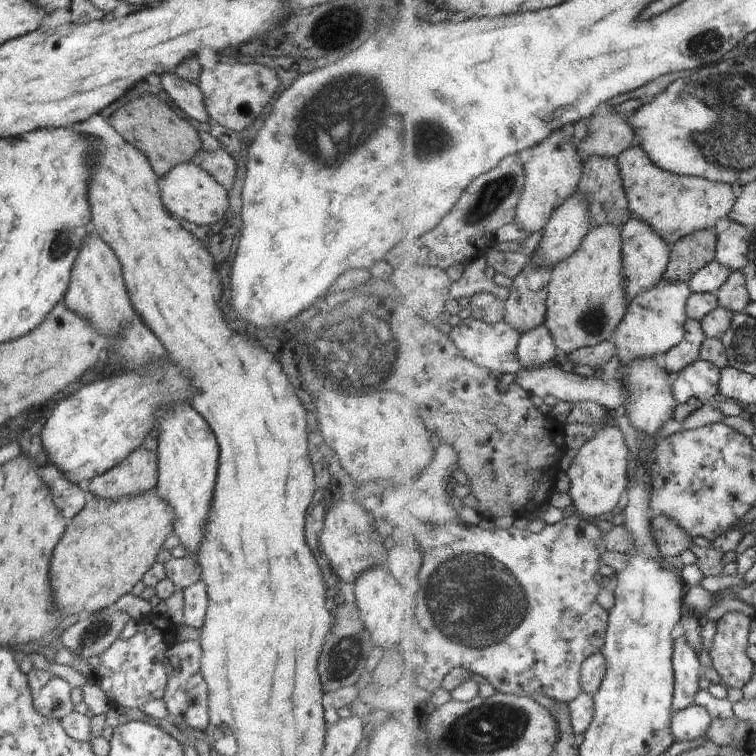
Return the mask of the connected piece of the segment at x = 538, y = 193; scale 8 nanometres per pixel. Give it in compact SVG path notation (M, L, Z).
M560 130L532 148L532 158L526 163L525 169L528 176L520 207L517 208L517 225L532 235L544 231L553 214L571 196L577 194L585 175L585 162L578 146L574 146L572 140L564 138Z

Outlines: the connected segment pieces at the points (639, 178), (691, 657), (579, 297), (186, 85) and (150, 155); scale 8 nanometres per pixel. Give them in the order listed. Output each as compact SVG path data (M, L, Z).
M640 144L618 159L633 216L648 221L671 247L688 235L714 229L722 218L729 218L738 202L739 197L731 184L667 171L656 164Z
M682 633L675 642L673 656L676 670L676 695L673 704L673 714L696 705L696 696L702 688L704 668L700 664L698 652L686 642Z
M618 225L594 227L586 236L582 248L553 270L553 282L549 286L549 316L546 326L557 340L557 348L567 357L582 347L593 347L613 340L617 328L629 312L628 289L625 288L625 254L623 230Z
M174 72L163 73L160 76L162 80L163 90L174 100L174 102L183 110L184 114L198 120L198 122L208 122L212 124L210 115L206 112L204 106L203 94L194 83L182 80Z
M144 95L129 101L111 115L111 126L149 160L152 170L164 178L176 165L190 163L202 150L200 135L184 118L156 96Z

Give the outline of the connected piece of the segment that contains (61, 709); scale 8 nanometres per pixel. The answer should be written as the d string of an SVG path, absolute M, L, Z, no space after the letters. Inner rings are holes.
M54 677L34 696L33 707L46 718L60 721L74 710L70 683Z

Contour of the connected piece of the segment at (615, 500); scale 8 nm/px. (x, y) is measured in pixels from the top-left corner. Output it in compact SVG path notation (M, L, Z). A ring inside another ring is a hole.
M610 421L599 427L596 436L582 446L567 472L573 504L583 518L594 521L616 510L616 506L622 500L622 494L631 486L628 468L630 468L630 448L626 444L622 430L616 423Z

